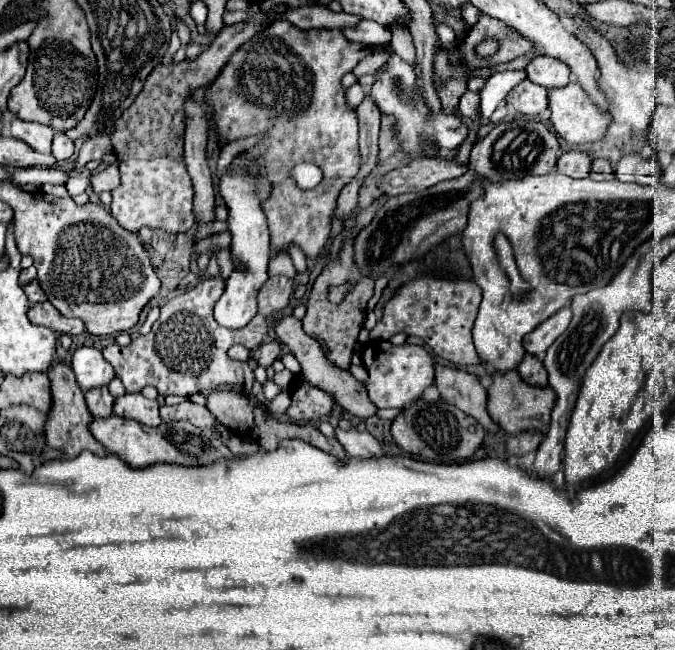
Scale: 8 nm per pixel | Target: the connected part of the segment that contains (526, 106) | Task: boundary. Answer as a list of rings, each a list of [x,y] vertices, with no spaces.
[[[528,78],[514,86],[506,98],[506,104],[514,106],[516,112],[526,116],[536,116],[548,108],[548,90],[530,82]]]

